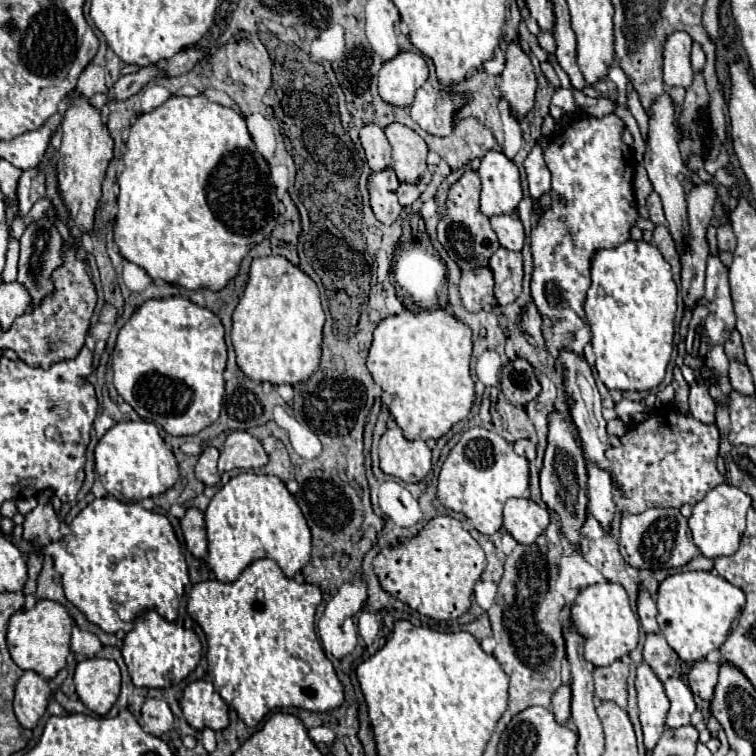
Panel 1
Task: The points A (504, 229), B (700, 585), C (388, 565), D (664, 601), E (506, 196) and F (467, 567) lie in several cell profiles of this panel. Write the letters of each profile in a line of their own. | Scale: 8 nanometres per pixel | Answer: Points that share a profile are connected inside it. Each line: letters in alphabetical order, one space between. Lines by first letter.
A
B D
C F
E

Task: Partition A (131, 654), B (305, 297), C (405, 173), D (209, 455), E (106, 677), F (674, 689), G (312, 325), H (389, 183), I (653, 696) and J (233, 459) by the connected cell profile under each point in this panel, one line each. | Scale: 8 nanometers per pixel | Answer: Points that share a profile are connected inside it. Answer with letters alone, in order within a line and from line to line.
A
B G
C
D
E
F
H
I
J

